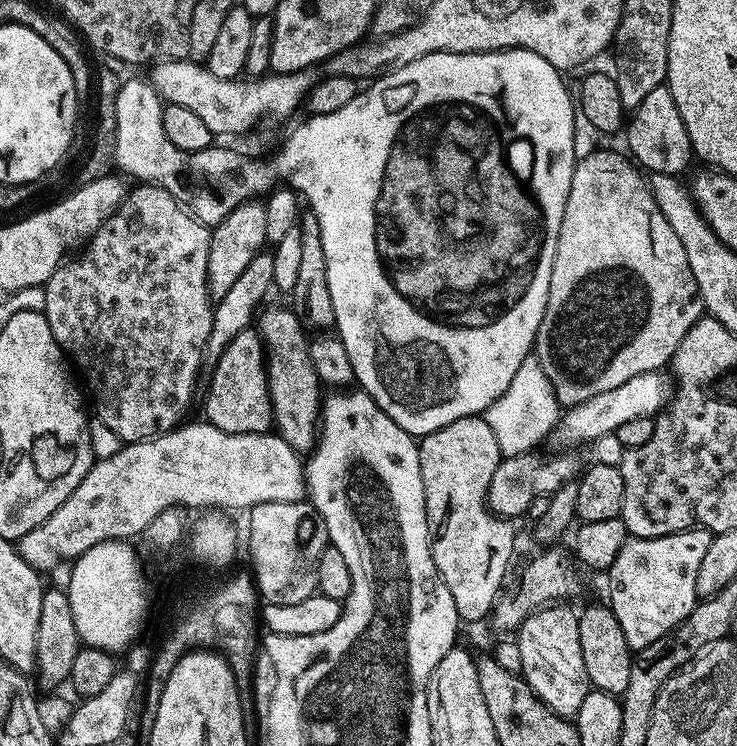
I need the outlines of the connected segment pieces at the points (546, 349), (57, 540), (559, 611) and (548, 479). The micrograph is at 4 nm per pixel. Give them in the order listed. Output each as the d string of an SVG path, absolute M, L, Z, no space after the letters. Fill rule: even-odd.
M604 151L591 152L586 158L576 161L574 178L570 182L570 194L566 198L566 210L562 214L562 226L558 230L554 266L550 270L546 314L542 314L542 322L538 326L534 345L534 355L540 361L542 370L546 370L546 378L550 378L554 394L565 409L584 404L597 394L606 394L606 390L618 390L622 382L630 382L630 378L638 378L638 374L661 371L671 361L672 355L676 353L686 334L700 321L702 315L698 282L694 282L694 274L690 274L690 262L686 262L686 250L682 250L678 234L670 230L670 222L666 222L658 202L654 202L654 194L645 173L627 155L624 157L616 152Z
M207 422L188 423L181 423L171 432L163 432L161 436L152 436L149 440L133 440L125 443L118 450L118 454L110 454L104 460L96 460L91 470L86 474L86 478L82 478L82 482L78 482L78 486L74 486L74 494L70 494L70 498L66 498L66 502L62 502L62 506L58 506L58 510L54 510L54 514L50 514L50 518L46 518L46 522L42 522L42 526L34 526L34 530L30 530L30 534L26 534L19 540L18 547L22 558L26 558L26 562L30 562L30 566L34 566L37 572L47 574L51 568L58 567L63 560L75 562L82 554L86 554L86 550L90 550L102 542L107 540L128 542L133 539L131 536L139 537L150 525L150 522L153 522L154 518L168 506L182 506L189 510L195 510L195 508L204 508L200 510L212 510L208 508L244 508L243 510L250 510L254 505L262 502L298 502L305 499L304 464L302 463L301 453L295 452L290 446L286 446L286 442L282 442L280 436L268 432L234 434L226 430L218 430L218 426Z
M556 602L539 608L520 624L514 639L521 655L522 679L550 711L565 718L575 717L582 698L590 690L586 665L582 662L582 642L578 642L579 615Z
M560 450L547 460L539 456L539 451L523 452L517 456L506 456L501 459L498 470L494 470L494 478L490 478L488 506L497 516L505 518L523 517L527 513L530 502L539 496L551 496L564 484L573 483L581 475L582 463L568 450Z

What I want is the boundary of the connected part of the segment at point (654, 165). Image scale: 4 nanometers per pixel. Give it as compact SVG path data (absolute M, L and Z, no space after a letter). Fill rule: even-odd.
M666 86L655 88L650 90L650 94L646 94L642 106L638 106L631 113L626 124L627 132L629 148L627 151L631 159L649 173L679 177L680 171L694 160L692 143L686 134L682 114L678 114L678 106L674 106L674 94L670 94Z

